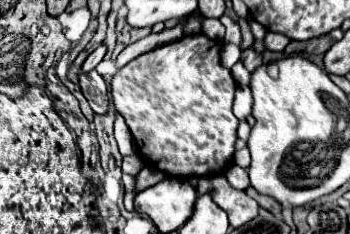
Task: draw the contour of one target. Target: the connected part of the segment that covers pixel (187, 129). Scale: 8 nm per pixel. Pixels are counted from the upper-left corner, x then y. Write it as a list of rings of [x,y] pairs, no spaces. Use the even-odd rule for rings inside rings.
[[[202,31],[186,35],[174,43],[156,47],[148,53],[126,63],[112,79],[112,99],[116,111],[126,119],[138,155],[144,163],[154,165],[174,177],[206,177],[220,175],[222,169],[230,163],[236,143],[238,119],[232,113],[232,101],[236,91],[236,81],[230,71],[220,63],[222,41],[206,37]]]

